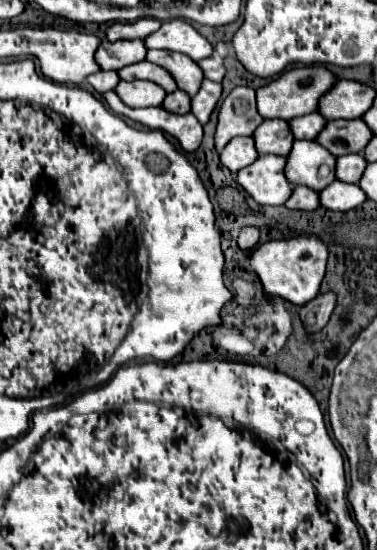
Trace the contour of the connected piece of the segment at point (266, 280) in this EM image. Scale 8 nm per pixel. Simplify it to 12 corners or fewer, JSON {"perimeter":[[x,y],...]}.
{"perimeter":[[298,234],[258,246],[250,264],[266,296],[316,298],[328,244]]}

